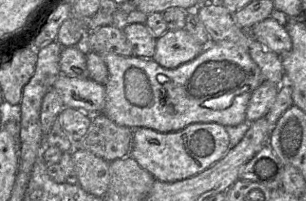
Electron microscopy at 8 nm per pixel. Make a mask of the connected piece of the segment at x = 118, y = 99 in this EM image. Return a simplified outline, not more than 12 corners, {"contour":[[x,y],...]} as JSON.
{"contour":[[210,43],[174,69],[98,53],[102,113],[161,133],[246,121],[264,79],[248,51]]}

